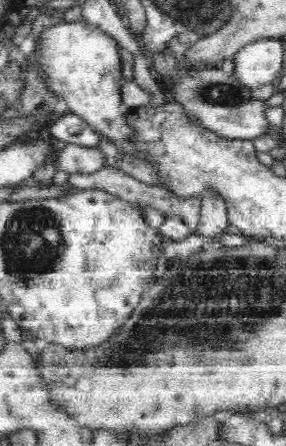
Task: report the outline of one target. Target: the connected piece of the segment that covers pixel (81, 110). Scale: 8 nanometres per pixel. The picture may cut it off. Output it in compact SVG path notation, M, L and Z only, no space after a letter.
M81 20L72 23L54 23L49 28L43 29L40 35L43 38L42 66L46 68L50 87L66 100L66 104L73 114L77 114L89 123L102 138L112 142L114 145L132 144L135 148L136 138L139 130L133 126L129 119L129 110L123 106L123 88L127 82L123 76L123 59L120 53L121 42L116 36L109 35L109 30L100 23Z

